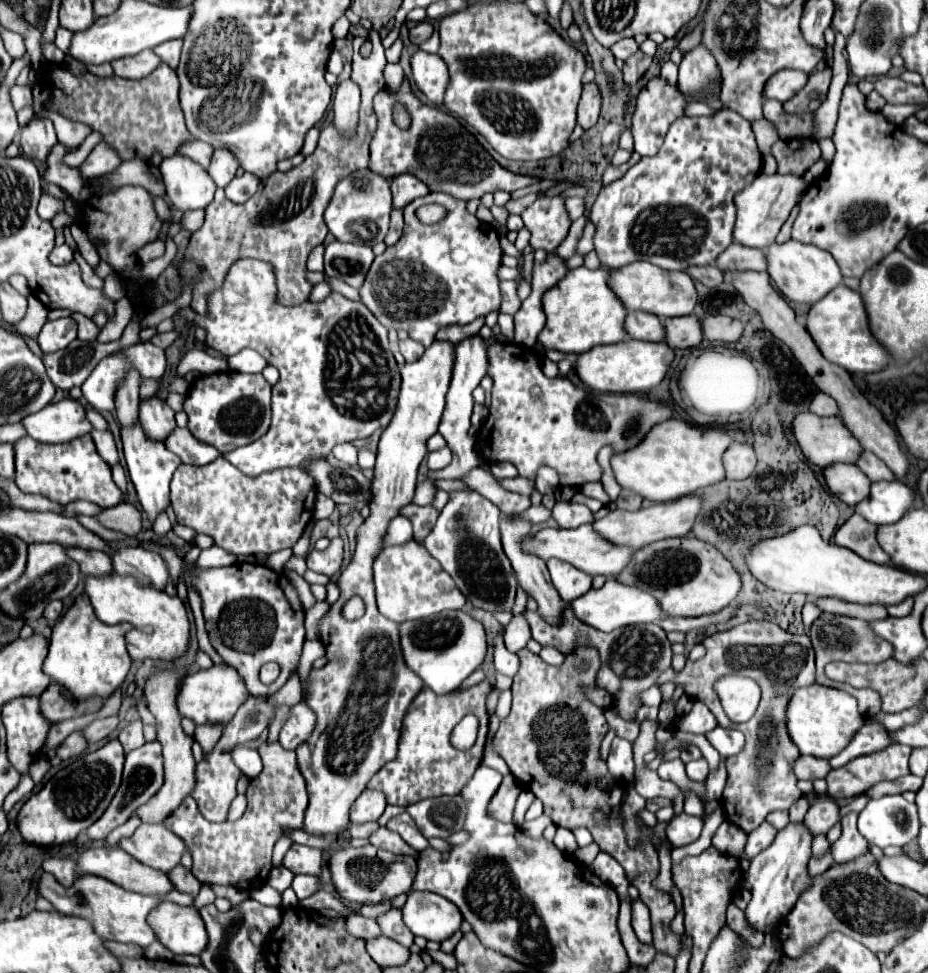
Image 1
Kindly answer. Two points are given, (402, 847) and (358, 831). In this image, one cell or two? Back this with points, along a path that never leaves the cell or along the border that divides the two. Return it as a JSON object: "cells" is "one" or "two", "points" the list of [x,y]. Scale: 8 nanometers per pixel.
{"cells":"two","points":[[367,841],[369,837],[372,836],[372,834],[375,834],[381,827]]}

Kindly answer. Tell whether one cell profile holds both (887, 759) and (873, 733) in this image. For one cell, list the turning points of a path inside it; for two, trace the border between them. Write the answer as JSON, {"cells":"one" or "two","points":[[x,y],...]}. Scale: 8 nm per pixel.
{"cells":"two","points":[[833,769],[841,768],[860,756],[881,752],[890,746],[898,744]]}

